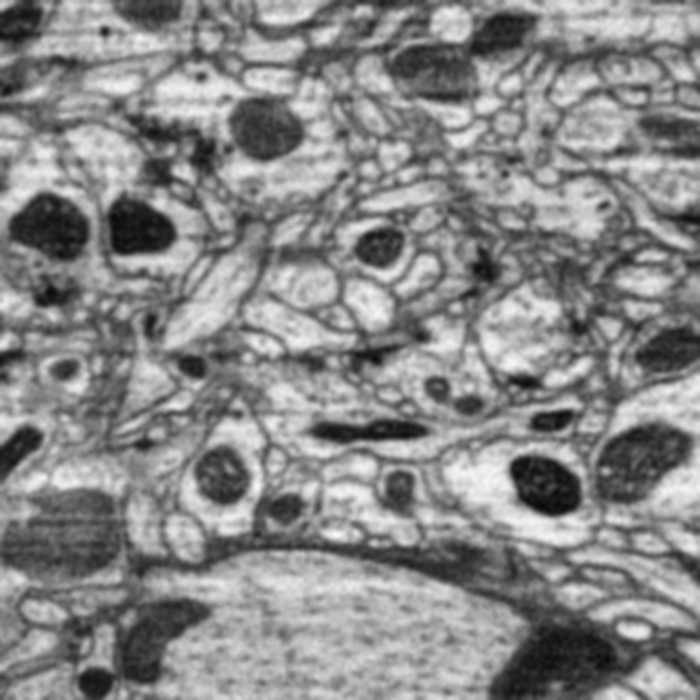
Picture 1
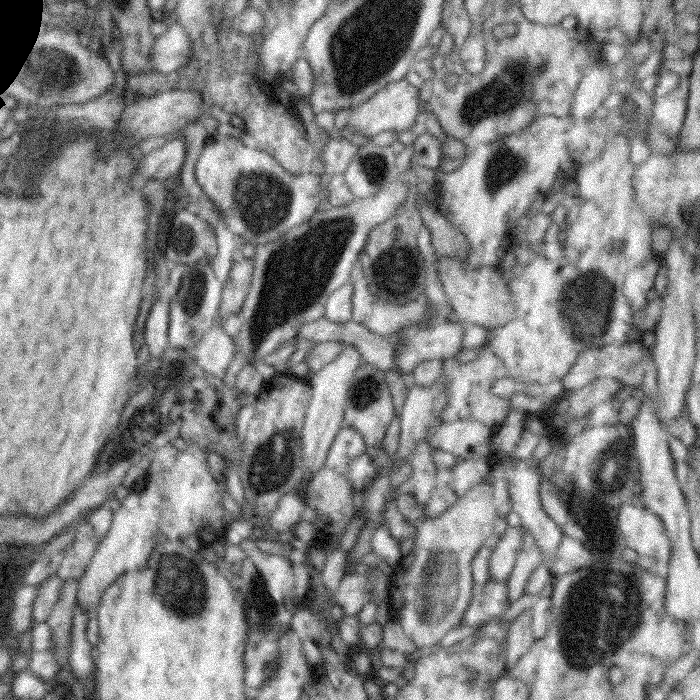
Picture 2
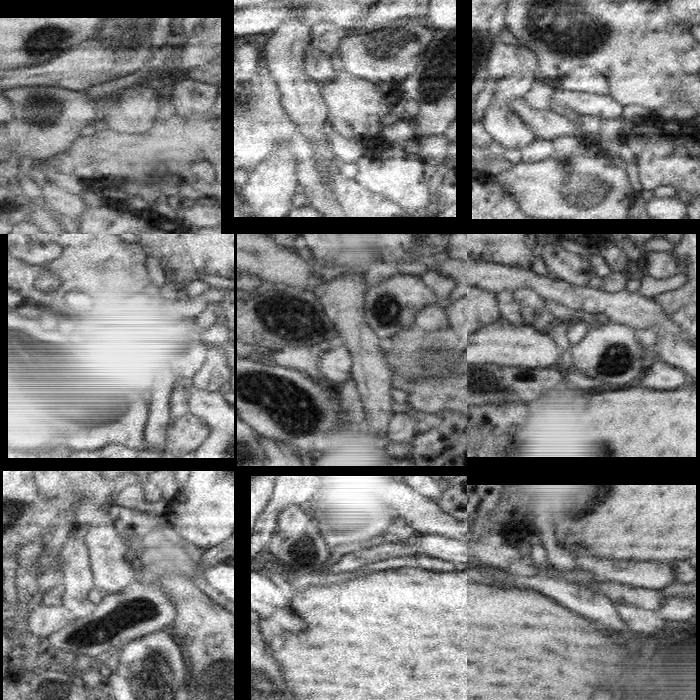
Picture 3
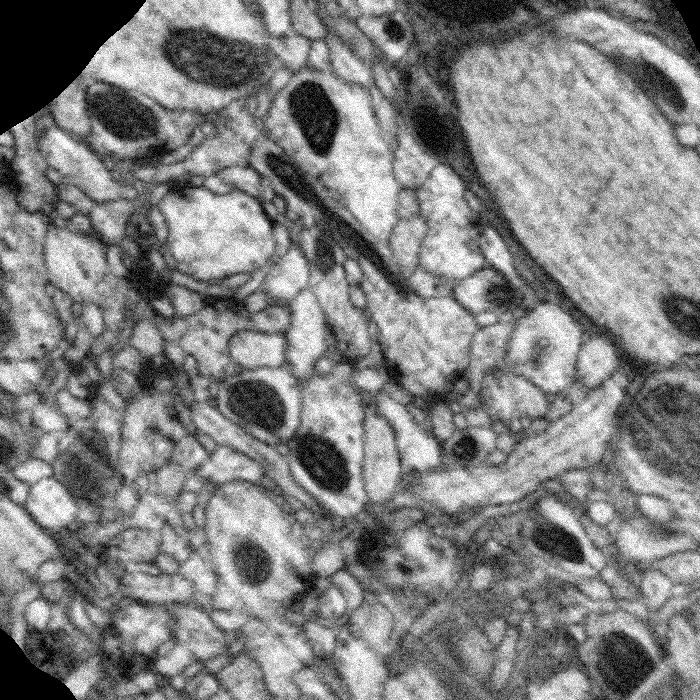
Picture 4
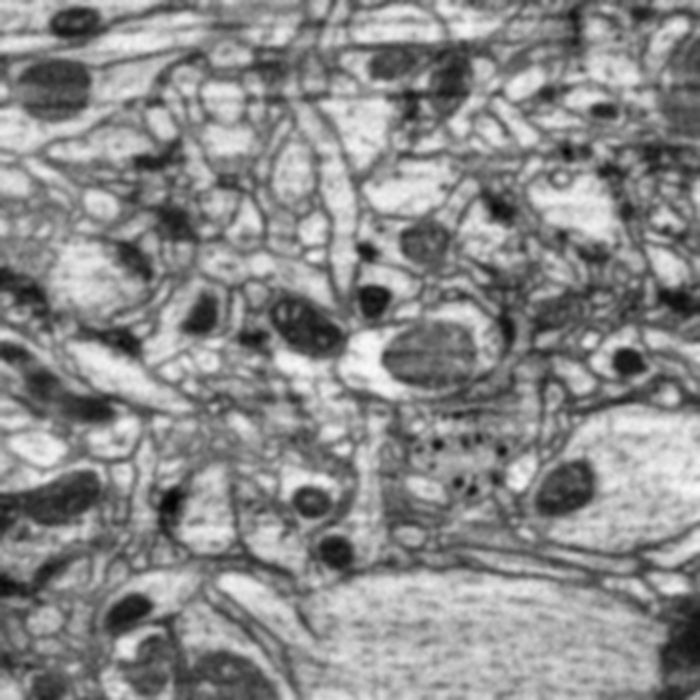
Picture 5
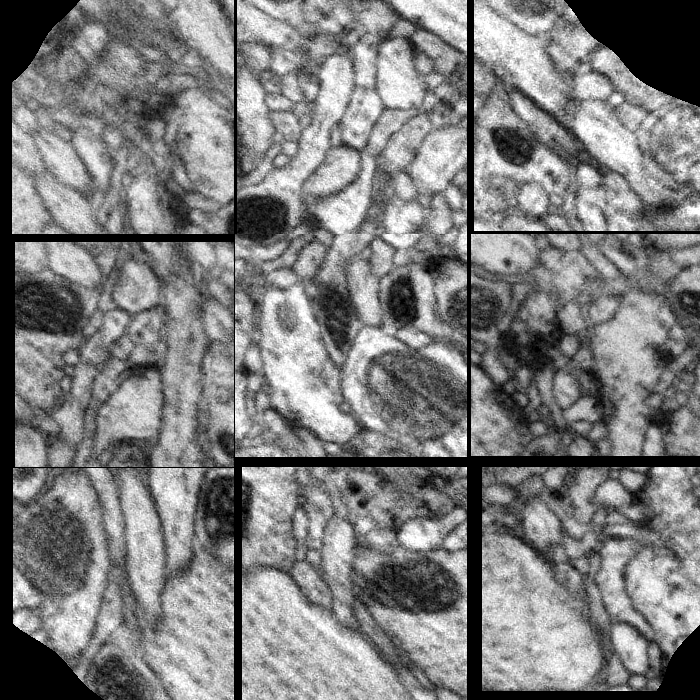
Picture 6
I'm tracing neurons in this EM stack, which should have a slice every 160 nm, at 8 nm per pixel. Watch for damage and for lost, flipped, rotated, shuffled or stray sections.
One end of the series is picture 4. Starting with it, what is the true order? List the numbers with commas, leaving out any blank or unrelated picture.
4, 1, 2, 3, 5, 6

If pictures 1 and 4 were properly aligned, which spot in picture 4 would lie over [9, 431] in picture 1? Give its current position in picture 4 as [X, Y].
[641, 545]

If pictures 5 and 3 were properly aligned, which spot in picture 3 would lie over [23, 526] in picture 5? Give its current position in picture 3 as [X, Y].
[26, 530]

